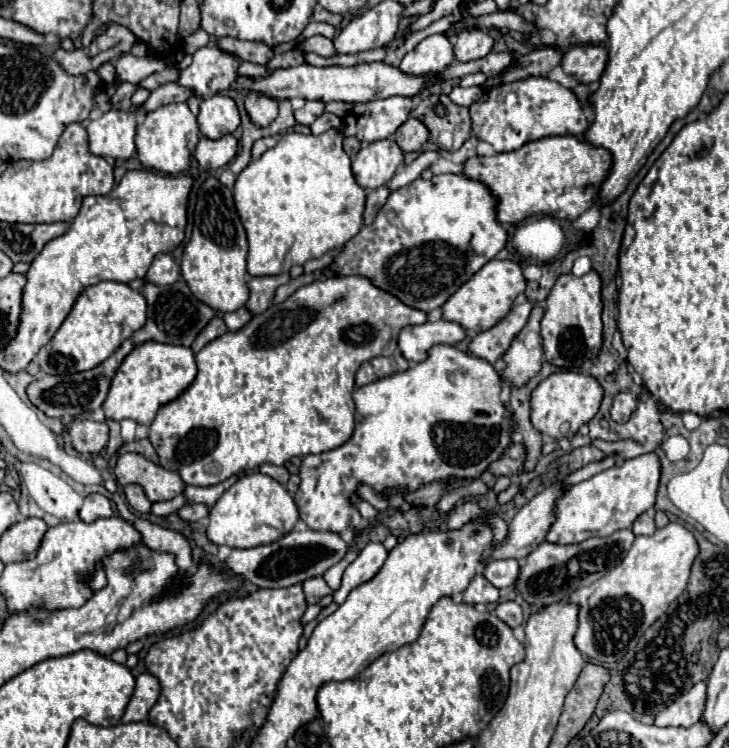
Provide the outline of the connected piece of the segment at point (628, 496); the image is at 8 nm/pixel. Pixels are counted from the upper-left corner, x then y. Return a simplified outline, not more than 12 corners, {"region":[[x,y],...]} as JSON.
{"region":[[656,454],[566,490],[552,544],[606,538],[654,506]]}

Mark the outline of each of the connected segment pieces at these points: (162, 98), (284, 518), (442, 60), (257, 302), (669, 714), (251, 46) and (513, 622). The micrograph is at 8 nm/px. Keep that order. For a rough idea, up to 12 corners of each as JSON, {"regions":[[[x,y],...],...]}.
{"regions":[[[178,82],[152,90],[142,108],[156,110],[170,102],[188,102],[200,96]],[[254,472],[212,506],[208,538],[256,548],[288,534],[298,506]],[[446,34],[424,38],[410,50],[400,70],[440,72],[454,60]],[[260,276],[248,282],[246,308],[262,314],[288,276]],[[706,682],[654,716],[656,726],[690,728],[702,718]],[[220,38],[218,46],[242,60],[266,66],[274,56],[268,44]],[[500,602],[496,616],[510,628],[524,624],[518,602]]]}

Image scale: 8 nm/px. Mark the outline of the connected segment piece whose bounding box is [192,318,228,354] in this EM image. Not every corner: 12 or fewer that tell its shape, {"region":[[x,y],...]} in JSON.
{"region":[[214,318],[194,340],[192,350],[198,354],[208,342],[226,334],[228,328]]}

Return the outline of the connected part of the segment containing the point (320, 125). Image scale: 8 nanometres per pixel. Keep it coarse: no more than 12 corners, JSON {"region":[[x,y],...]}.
{"region":[[324,112],[310,126],[312,134],[322,134],[340,126],[336,114]]}

